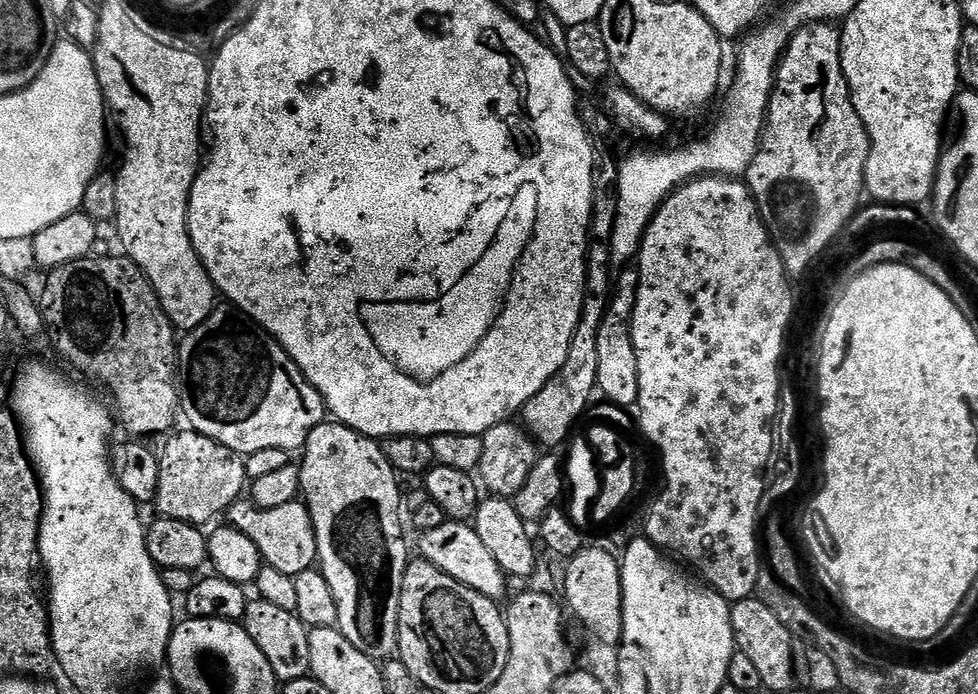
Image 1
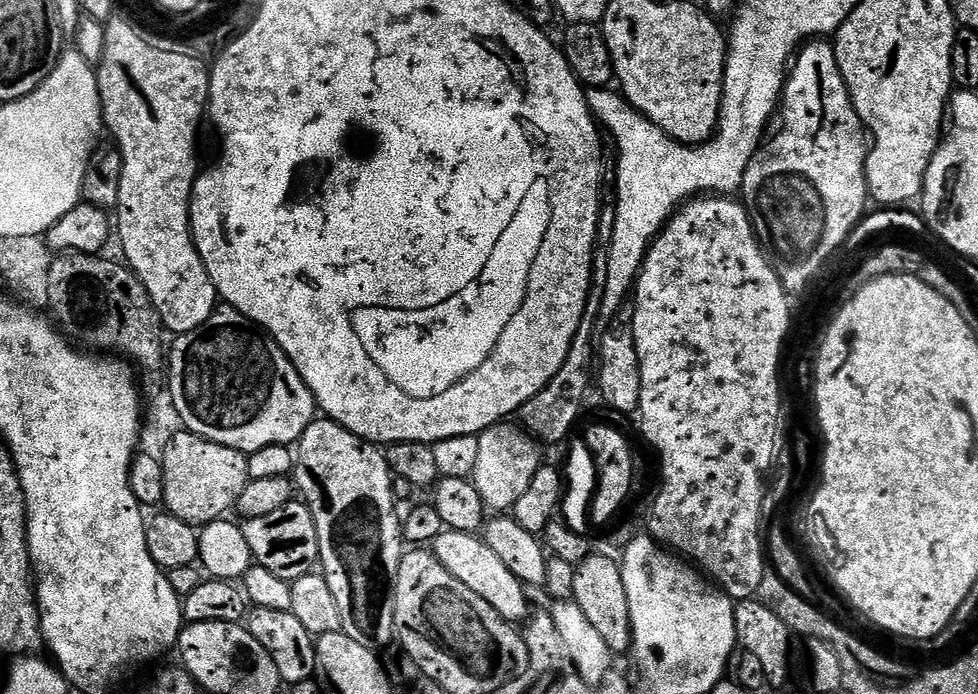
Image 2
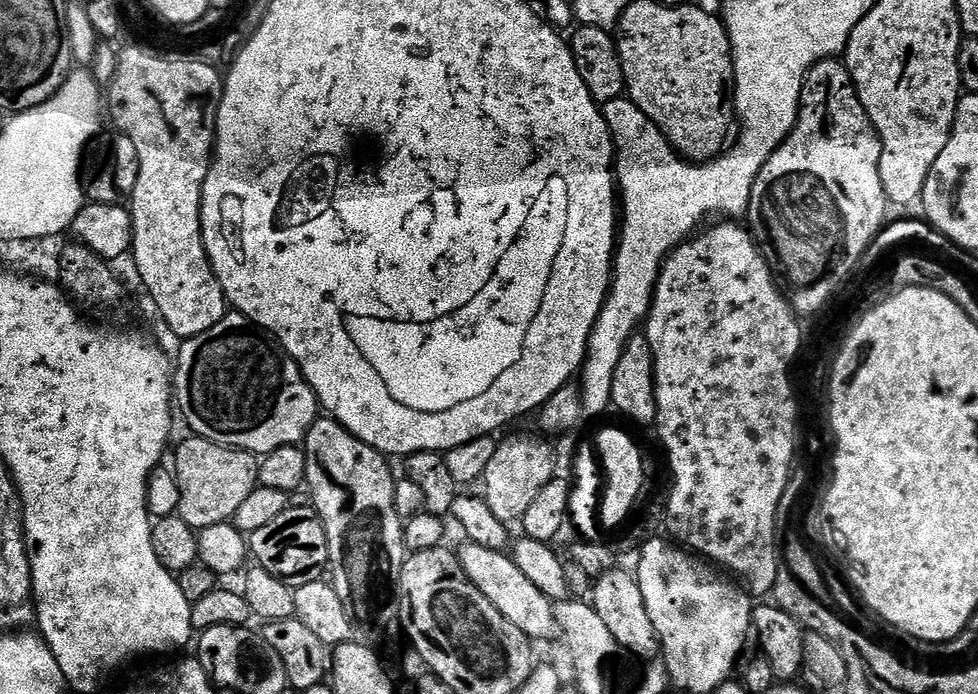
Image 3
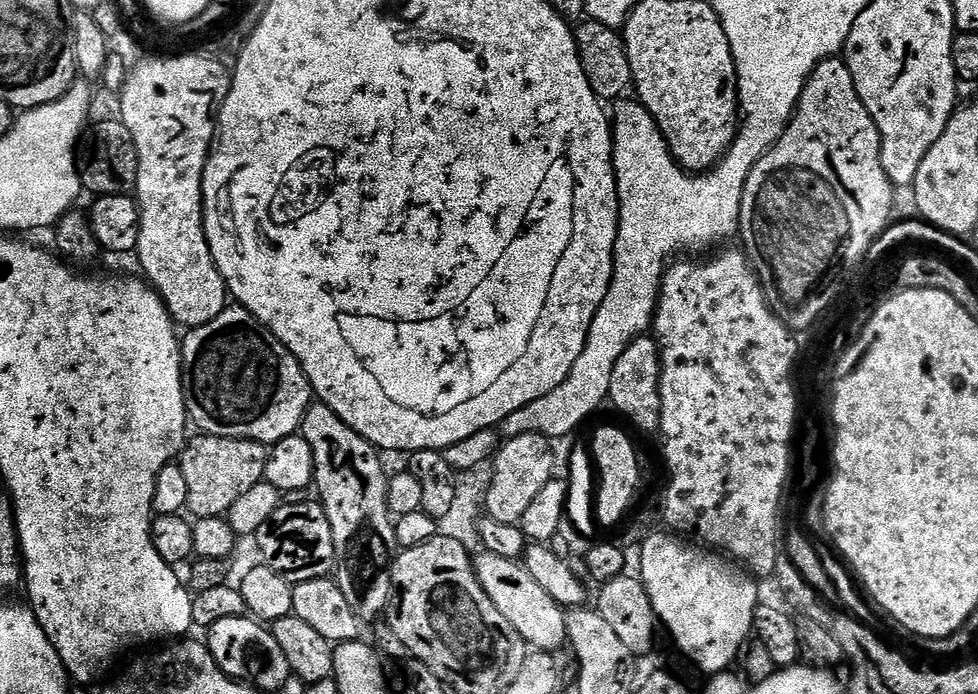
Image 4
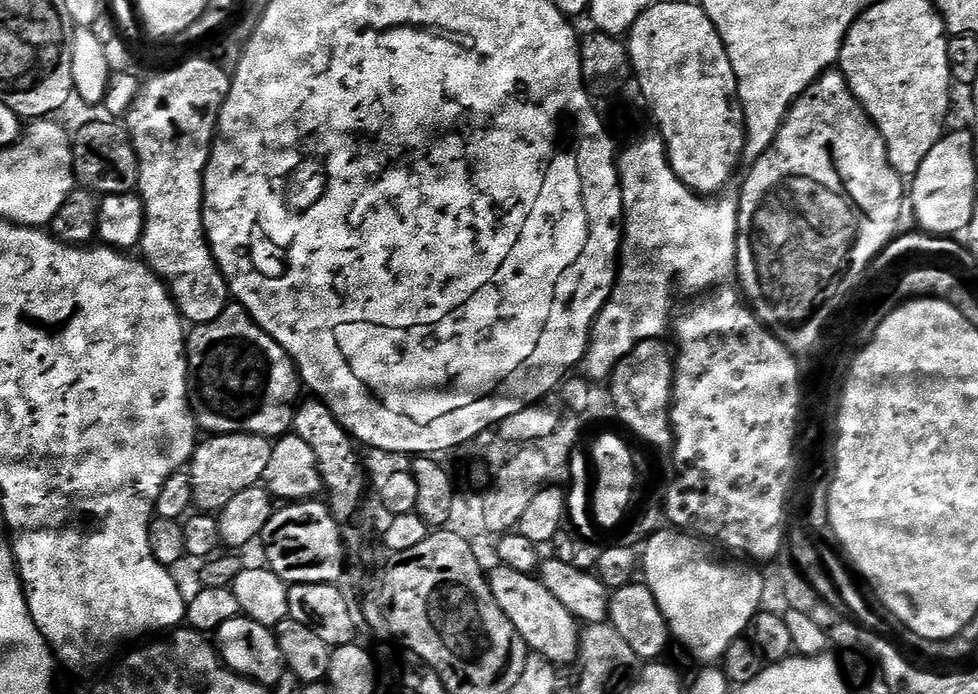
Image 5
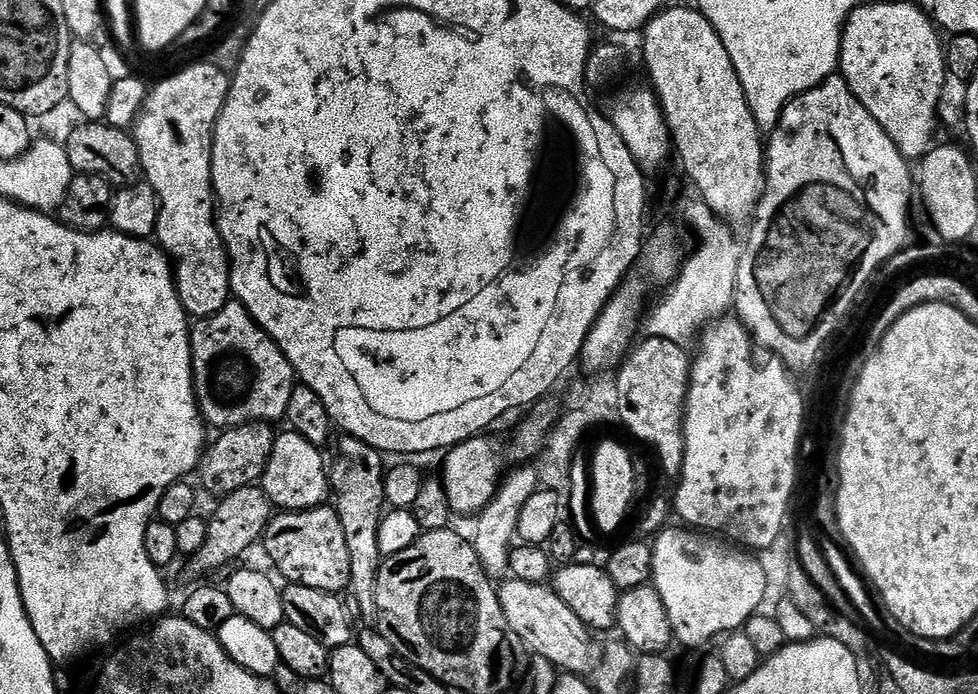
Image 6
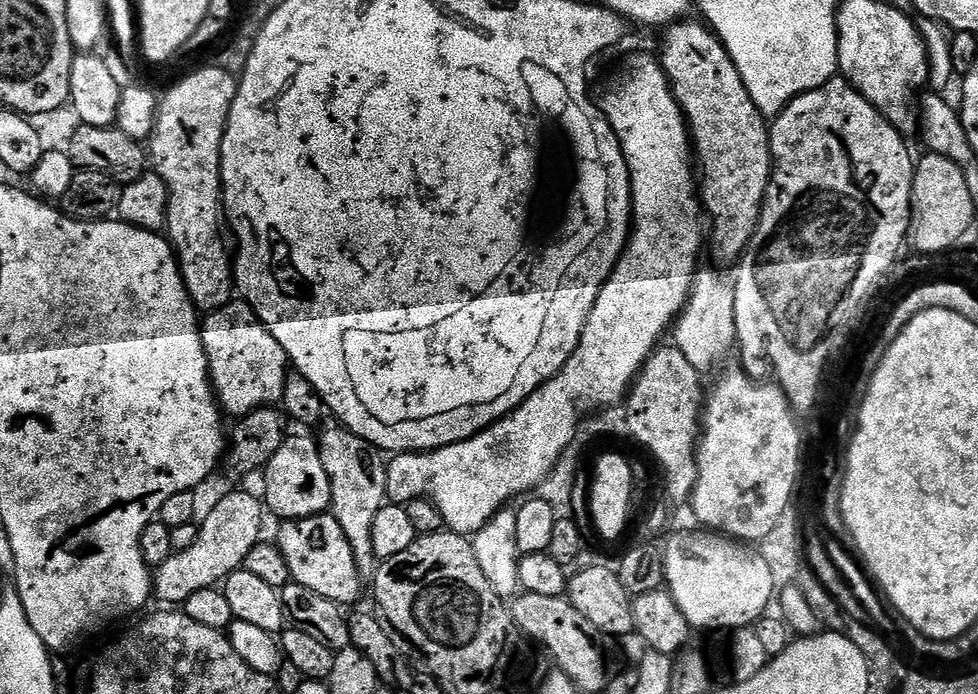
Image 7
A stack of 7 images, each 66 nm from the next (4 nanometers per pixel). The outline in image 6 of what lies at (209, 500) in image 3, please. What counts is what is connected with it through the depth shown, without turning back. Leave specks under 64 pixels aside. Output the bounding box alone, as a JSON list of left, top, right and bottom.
[198,422,278,498]

